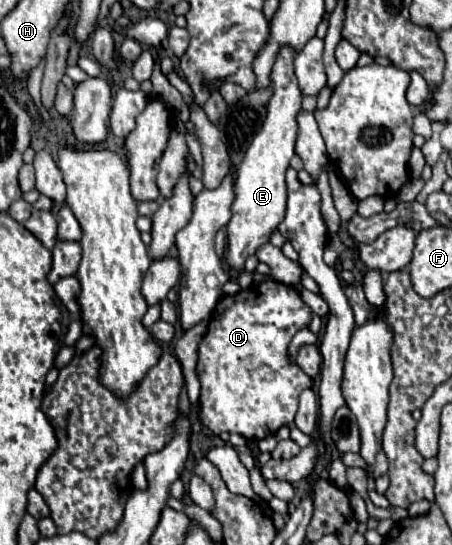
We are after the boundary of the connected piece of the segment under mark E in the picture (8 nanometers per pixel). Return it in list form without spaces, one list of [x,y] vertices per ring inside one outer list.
[[[283,45],[277,53],[273,71],[271,71],[271,87],[273,95],[267,101],[267,113],[263,119],[261,129],[257,131],[255,139],[251,141],[245,159],[239,165],[239,177],[235,183],[235,201],[231,205],[231,221],[227,223],[227,261],[231,269],[241,271],[245,257],[253,255],[255,249],[269,241],[271,231],[281,223],[285,217],[285,201],[287,201],[287,187],[285,187],[285,171],[289,169],[289,161],[295,155],[295,141],[297,141],[297,115],[301,113],[303,95],[297,85],[297,77],[293,71],[297,51],[291,45]]]

